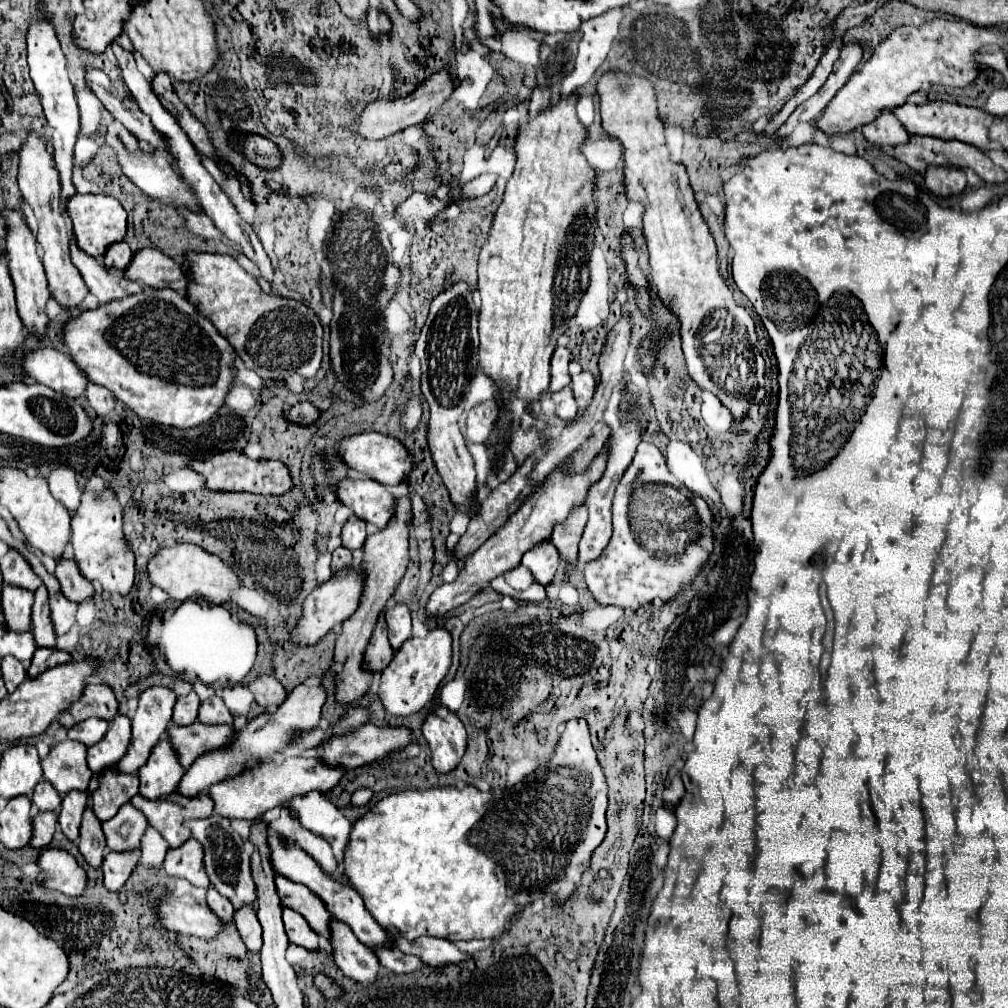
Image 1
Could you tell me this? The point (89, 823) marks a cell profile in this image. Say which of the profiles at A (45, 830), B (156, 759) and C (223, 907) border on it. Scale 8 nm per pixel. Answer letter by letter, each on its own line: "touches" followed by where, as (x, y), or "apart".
A: apart
B: apart
C: apart

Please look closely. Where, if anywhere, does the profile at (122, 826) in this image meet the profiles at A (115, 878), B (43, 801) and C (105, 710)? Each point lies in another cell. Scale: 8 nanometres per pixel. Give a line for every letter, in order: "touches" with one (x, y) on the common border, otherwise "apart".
A: touches (123, 850)
B: apart
C: apart

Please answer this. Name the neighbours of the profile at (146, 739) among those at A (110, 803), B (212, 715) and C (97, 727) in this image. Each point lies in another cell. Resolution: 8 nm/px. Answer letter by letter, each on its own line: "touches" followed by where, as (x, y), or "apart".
A: touches (123, 771)
B: apart
C: apart

